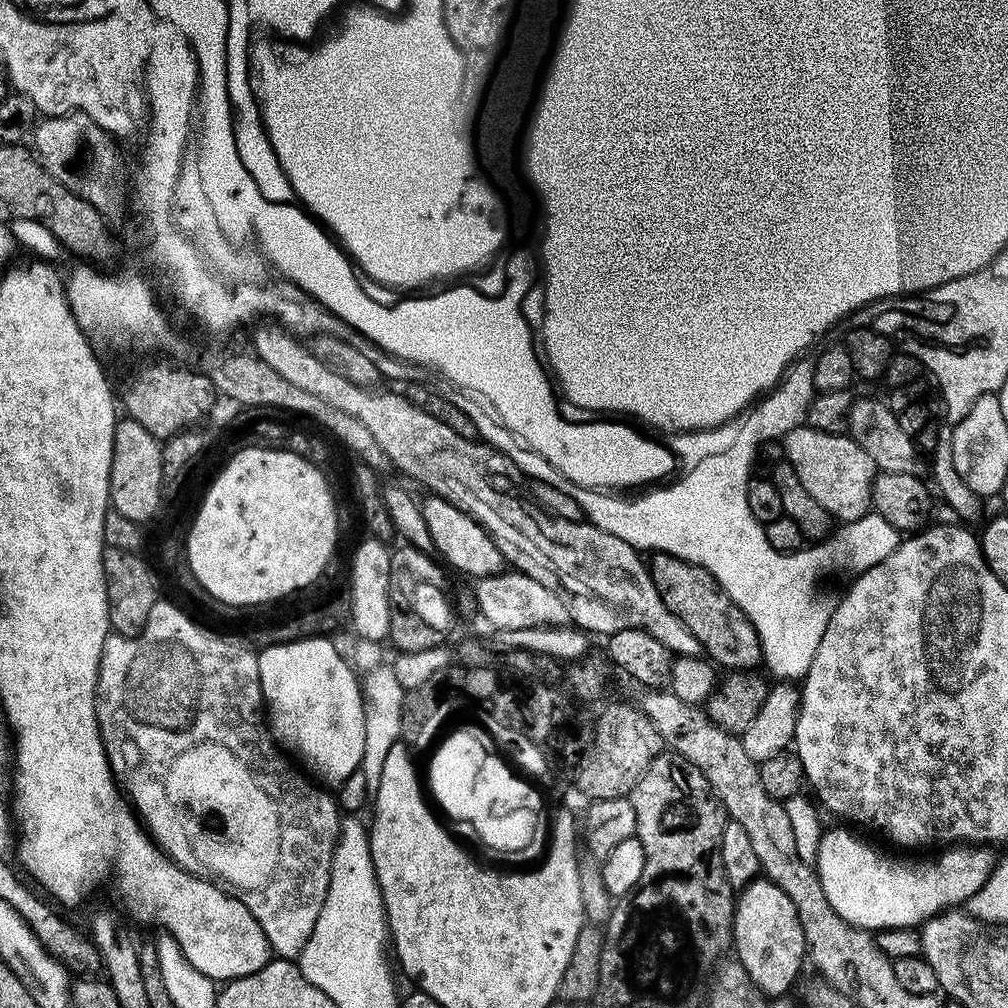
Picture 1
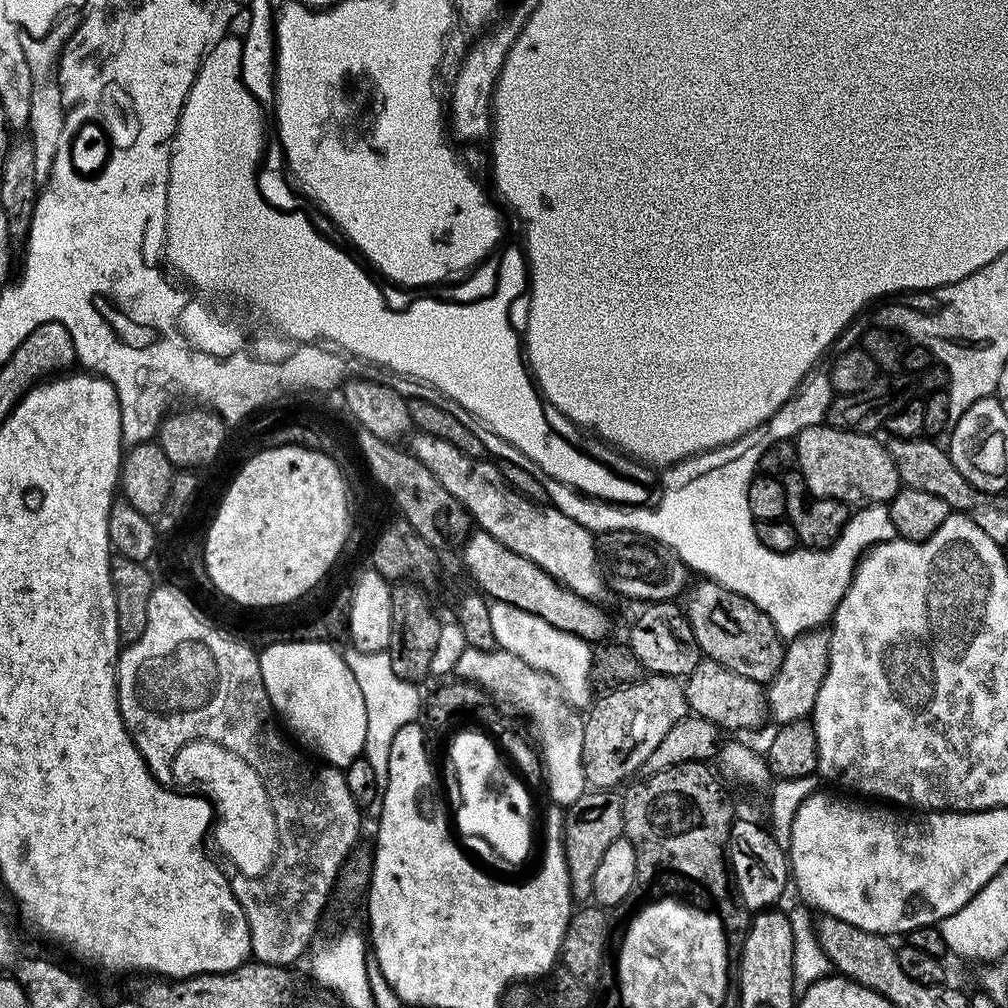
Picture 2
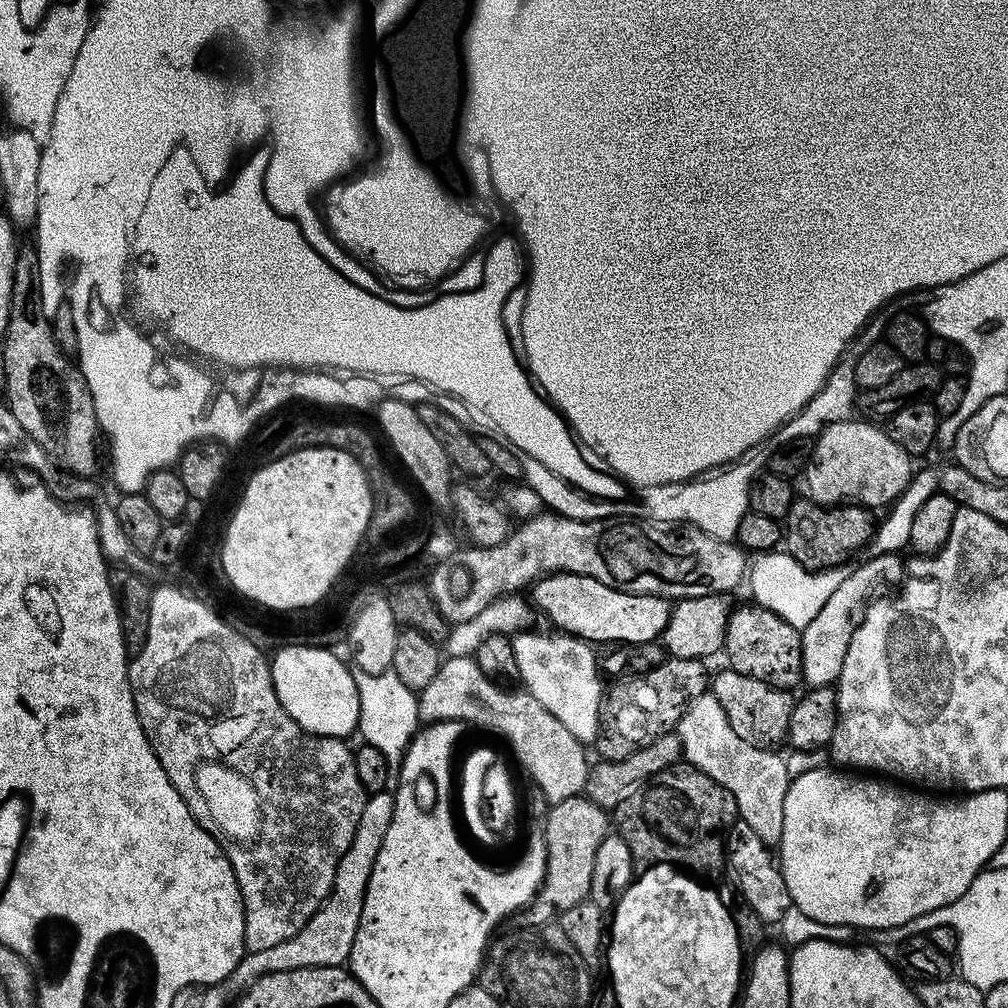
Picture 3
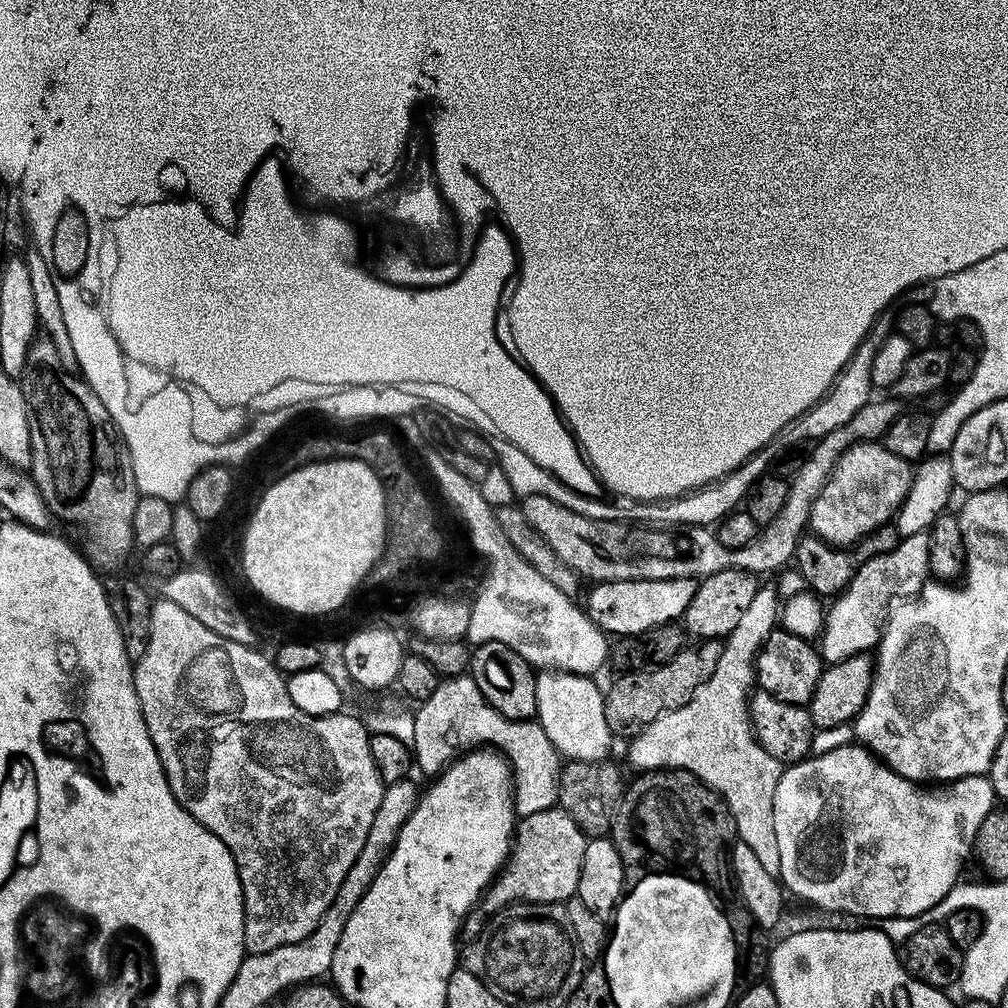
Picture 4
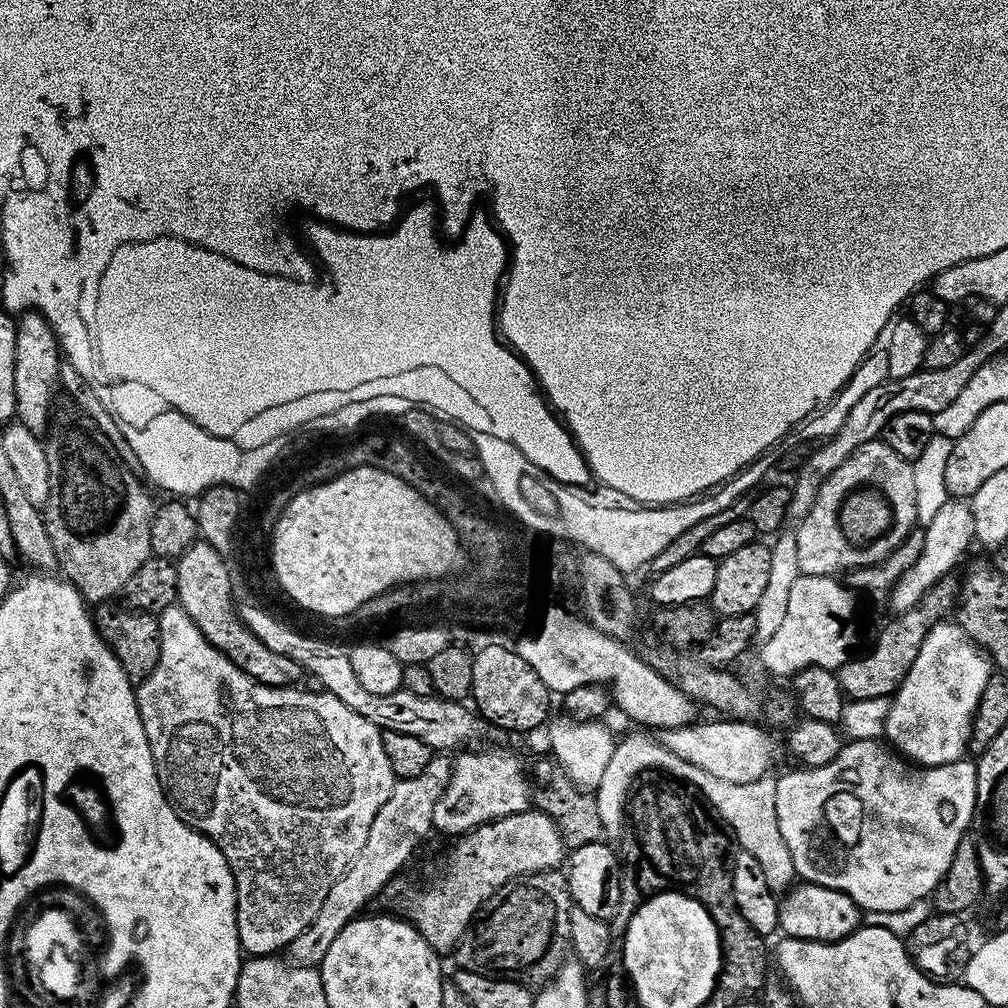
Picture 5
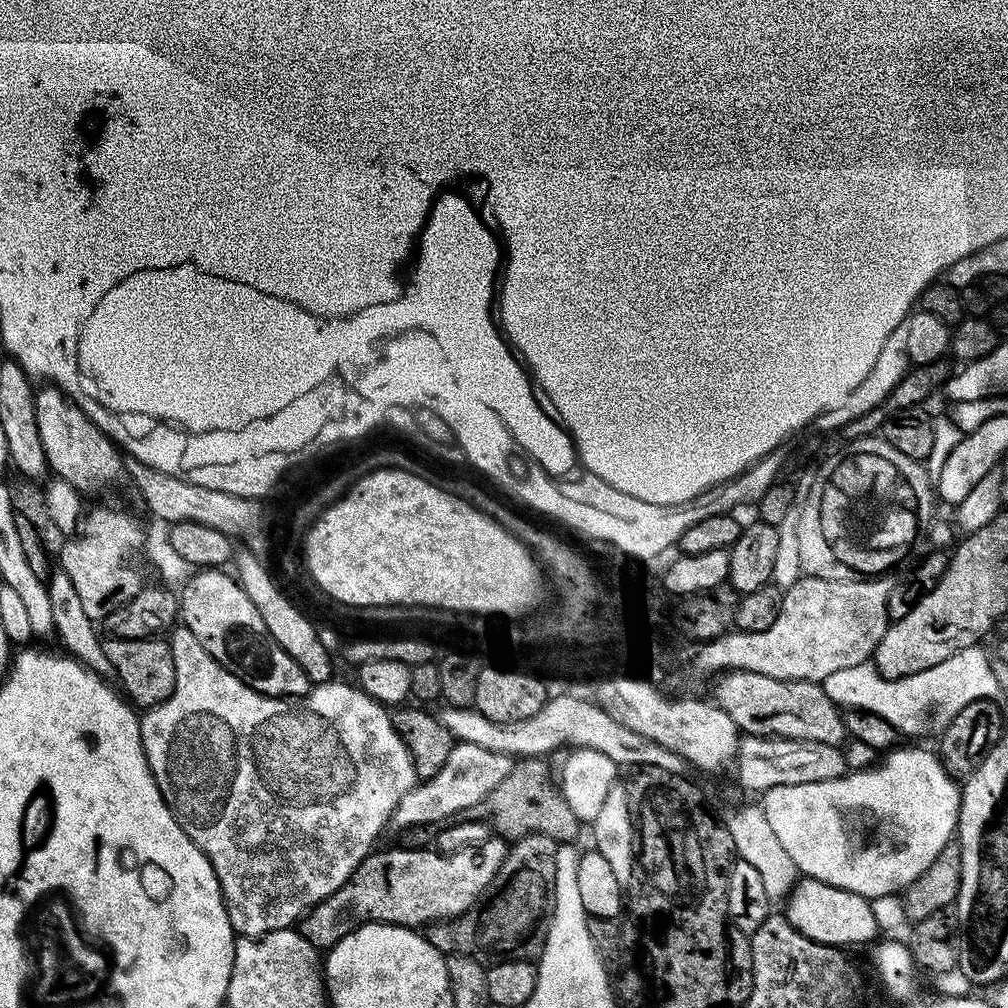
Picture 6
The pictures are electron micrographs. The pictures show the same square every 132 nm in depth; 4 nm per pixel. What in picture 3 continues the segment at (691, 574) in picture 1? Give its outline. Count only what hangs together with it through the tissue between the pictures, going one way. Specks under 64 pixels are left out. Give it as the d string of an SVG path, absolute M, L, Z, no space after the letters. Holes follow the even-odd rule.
M751 603L748 604L742 605L741 608L740 605L733 607L730 614L730 622L726 626L726 638L722 649L723 655L728 655L727 667L733 668L738 674L746 674L747 676L758 678L758 682L766 682L772 688L795 689L795 684L799 685L802 680L801 629L790 626L790 622L786 622L768 608L753 606Z

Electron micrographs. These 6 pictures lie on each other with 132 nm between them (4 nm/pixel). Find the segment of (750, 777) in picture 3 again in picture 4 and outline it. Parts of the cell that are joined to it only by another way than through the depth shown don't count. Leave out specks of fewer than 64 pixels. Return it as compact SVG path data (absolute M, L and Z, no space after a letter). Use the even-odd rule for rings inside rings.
M768 584L761 585L761 588L754 594L753 601L750 602L749 609L742 614L741 621L738 622L738 626L734 626L732 633L726 637L723 641L724 649L722 650L722 658L718 658L718 666L714 666L714 674L710 674L710 678L702 686L698 686L698 690L690 698L690 702L686 702L686 706L682 706L678 710L670 710L664 712L654 722L644 725L639 732L635 733L631 737L632 745L628 748L628 760L634 767L640 768L636 770L664 770L669 766L683 766L687 772L691 772L697 780L700 780L703 784L707 784L708 787L714 789L725 804L728 805L730 814L734 818L736 823L736 835L739 843L750 846L750 851L758 857L758 862L764 867L770 874L774 874L779 877L780 867L782 866L782 857L778 850L778 837L774 831L774 790L778 790L778 782L780 781L780 773L782 771L782 765L780 761L775 760L770 754L766 754L766 750L762 750L762 746L756 741L755 736L752 734L752 725L748 719L748 701L750 699L750 689L753 687L756 679L756 655L760 653L760 647L764 645L764 639L771 634L771 632L777 627L780 618L780 596L775 585L768 586Z

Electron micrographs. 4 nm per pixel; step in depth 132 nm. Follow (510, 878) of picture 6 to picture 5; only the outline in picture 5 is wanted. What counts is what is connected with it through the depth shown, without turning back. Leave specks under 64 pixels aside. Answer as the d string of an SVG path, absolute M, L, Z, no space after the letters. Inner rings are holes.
M563 871L531 872L502 886L484 903L454 953L456 968L474 974L498 976L536 990L548 983L565 963L570 945L572 896Z

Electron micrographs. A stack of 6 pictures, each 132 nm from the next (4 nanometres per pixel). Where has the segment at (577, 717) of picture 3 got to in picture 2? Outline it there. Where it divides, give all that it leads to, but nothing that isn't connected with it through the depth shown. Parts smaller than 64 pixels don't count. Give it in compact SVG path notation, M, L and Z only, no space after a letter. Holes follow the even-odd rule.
M506 602L489 603L488 609L490 622L494 626L494 638L503 651L518 654L518 658L530 662L530 666L534 666L539 672L553 676L558 686L562 686L564 696L573 708L584 710L593 703L591 660L594 648L589 641L566 630L558 630L558 626L550 626L550 622L542 622L542 618L526 610L518 610L518 606L510 606Z

